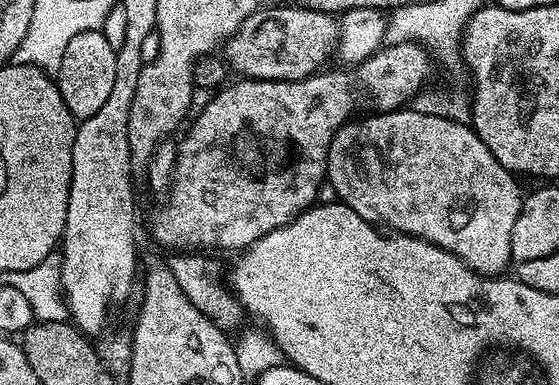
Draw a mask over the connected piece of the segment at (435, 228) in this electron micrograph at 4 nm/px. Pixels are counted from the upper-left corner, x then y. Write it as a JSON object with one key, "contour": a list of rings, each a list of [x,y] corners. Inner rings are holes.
{"contour":[[[401,107],[390,113],[373,112],[349,120],[334,135],[328,148],[328,181],[337,193],[333,194],[366,220],[385,230],[434,243],[458,255],[476,273],[500,275],[512,263],[512,236],[522,192],[514,174],[502,167],[471,124],[462,122],[438,113],[421,113],[415,107]]]}

